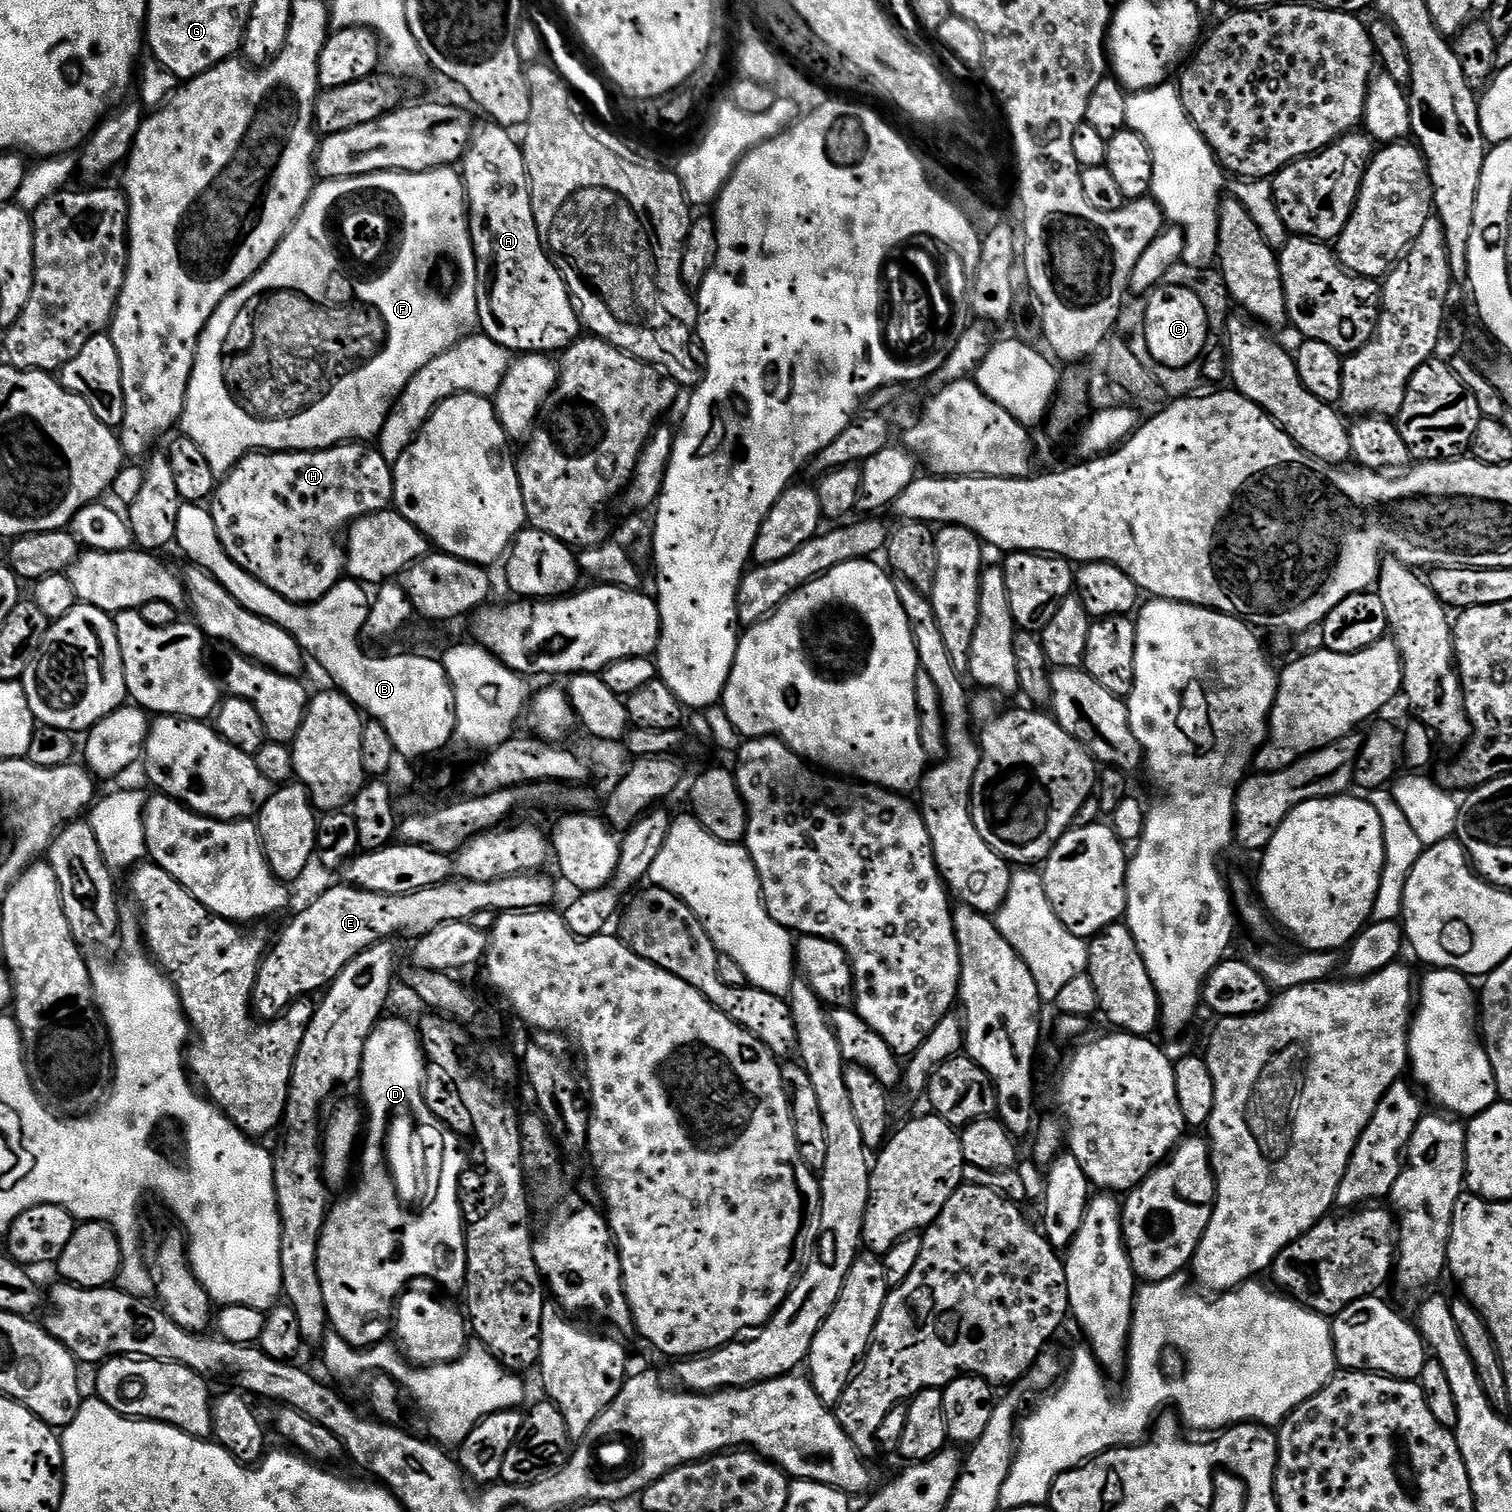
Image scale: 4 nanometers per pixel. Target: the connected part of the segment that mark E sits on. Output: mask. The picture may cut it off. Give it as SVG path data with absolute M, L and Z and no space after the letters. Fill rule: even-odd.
M519 872L506 878L494 878L490 882L474 882L463 878L453 878L447 884L435 884L426 890L395 896L394 894L376 894L370 890L354 888L351 884L337 883L337 888L328 888L317 900L312 900L294 917L281 934L276 946L269 949L261 961L259 973L252 991L253 1011L263 1021L274 1020L285 1009L299 998L308 998L321 990L327 989L336 975L339 974L358 954L381 942L391 941L391 936L401 932L404 936L419 938L430 934L446 922L459 920L471 921L479 912L526 912L544 910L556 896L552 880L540 872Z

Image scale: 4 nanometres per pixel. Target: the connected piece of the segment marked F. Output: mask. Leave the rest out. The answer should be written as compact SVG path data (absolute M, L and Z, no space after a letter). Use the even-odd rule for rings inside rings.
M451 167L436 168L433 172L375 172L374 174L366 174L365 176L356 176L356 188L342 188L340 181L327 180L315 185L312 189L312 197L306 202L306 206L302 210L300 219L296 221L295 226L288 231L284 241L277 246L274 254L269 258L258 271L253 274L245 284L234 289L226 299L218 306L218 310L214 310L214 314L210 318L210 322L204 328L204 333L200 335L200 345L196 351L196 361L194 362L194 370L192 377L188 383L188 393L186 394L186 402L184 403L184 413L179 422L179 427L182 429L183 435L188 436L194 442L194 446L198 446L198 450L202 450L202 455L205 456L206 462L210 462L210 470L214 470L217 478L223 478L232 471L232 467L240 461L241 458L248 455L249 452L258 452L267 450L270 452L314 452L318 448L334 448L337 444L342 444L348 441L356 442L372 442L379 437L382 426L386 422L386 418L390 414L390 410L394 406L394 402L402 394L402 390L406 390L406 382L410 382L410 378L414 378L414 374L418 374L418 370L422 370L422 366L426 366L426 362L430 362L430 358L434 358L438 354L442 354L446 349L455 346L459 340L469 335L478 325L479 316L477 314L477 262L476 254L472 250L472 229L468 227L468 209L467 209L467 192L464 189L464 181L459 171L453 170ZM364 184L373 184L379 188L388 188L388 184L424 184L424 204L428 204L428 212L424 212L424 216L420 216L420 236L424 236L424 240L428 240L428 252L403 252L396 265L384 278L382 276L366 276L362 273L363 265L361 258L356 252L350 252L351 262L336 262L332 256L328 256L328 244L322 242L322 221L328 205L336 200L340 194L356 190L356 188L364 188Z

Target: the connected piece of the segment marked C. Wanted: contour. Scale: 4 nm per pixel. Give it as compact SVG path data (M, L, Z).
M1161 284L1153 288L1146 296L1142 325L1144 344L1157 365L1178 369L1201 359L1207 342L1208 318L1193 287Z

